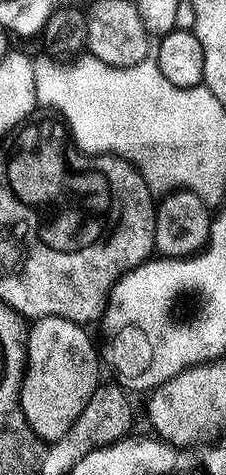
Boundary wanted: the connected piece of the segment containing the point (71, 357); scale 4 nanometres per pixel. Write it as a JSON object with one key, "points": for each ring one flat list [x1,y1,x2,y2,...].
{"points":[[45,317,44,319,36,319,30,324,27,333,27,361,23,369,23,384,19,390,19,404,23,406,25,417,29,421,31,428,35,430,40,440,58,441,63,439,69,433,69,429,77,421,77,417,81,417,81,413,85,409,85,405,89,405,89,401,93,397,93,393,101,386,101,378,99,379,99,359,101,363,101,355,95,352,95,347,91,344,91,339,86,335,84,328,78,323,69,321,65,317]]}

